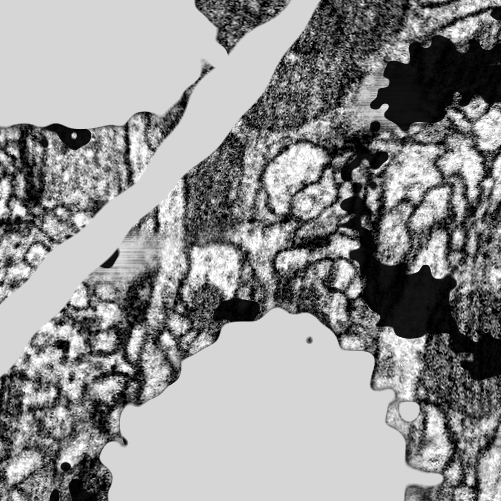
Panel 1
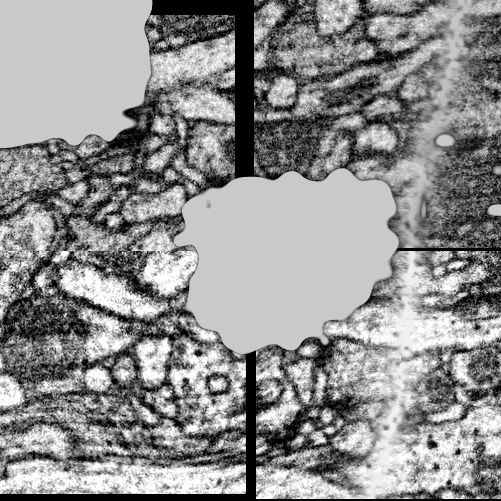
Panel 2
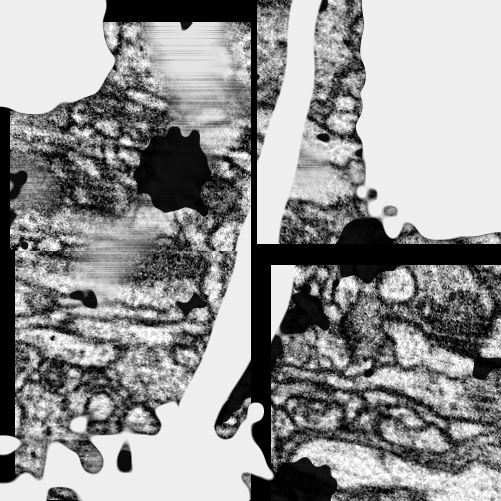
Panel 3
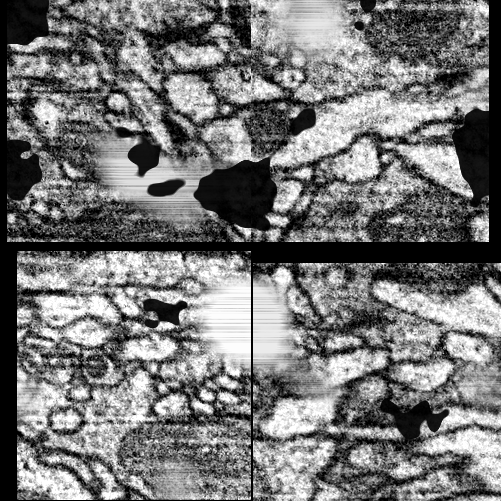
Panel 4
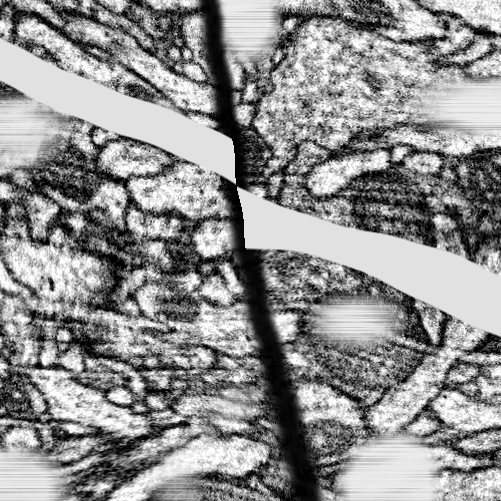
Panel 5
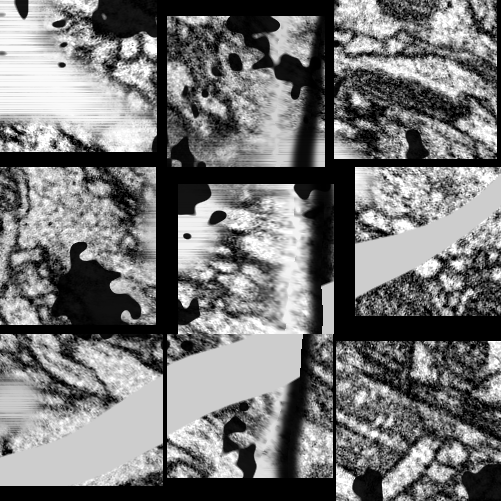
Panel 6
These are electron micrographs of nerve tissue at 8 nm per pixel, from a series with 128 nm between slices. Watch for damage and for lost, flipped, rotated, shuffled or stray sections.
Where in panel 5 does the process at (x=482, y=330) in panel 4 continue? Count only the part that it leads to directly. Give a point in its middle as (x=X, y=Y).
(x=465, y=412)

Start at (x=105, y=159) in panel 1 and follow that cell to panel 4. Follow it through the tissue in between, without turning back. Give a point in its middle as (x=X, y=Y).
(x=196, y=363)

